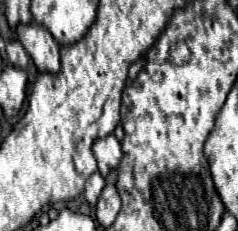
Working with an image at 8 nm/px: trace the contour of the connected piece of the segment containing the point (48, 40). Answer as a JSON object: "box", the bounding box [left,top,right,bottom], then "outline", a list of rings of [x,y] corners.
{"box":[17,22,61,74],"outline":[[[31,22],[29,26],[19,26],[17,28],[17,38],[27,50],[27,54],[33,58],[33,64],[37,66],[39,72],[47,74],[57,74],[61,70],[59,62],[59,44],[43,26]]]}

